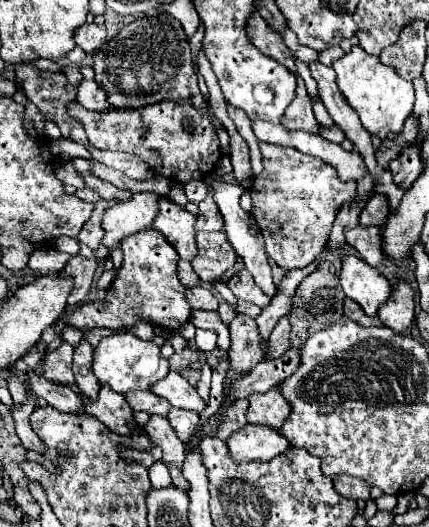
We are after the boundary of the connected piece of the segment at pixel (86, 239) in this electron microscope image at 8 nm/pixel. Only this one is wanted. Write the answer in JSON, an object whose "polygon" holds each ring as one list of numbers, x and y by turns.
{"polygon":[[106,199,98,201,98,203,94,205,94,211,92,211,90,221,88,221,88,223,86,223,86,227,80,231,78,241,86,243,86,245,93,250,97,249,98,245,102,243,102,237,104,237,104,229,102,229,102,217,104,217,104,213,106,213,110,207,114,207,114,205,116,205,114,201,106,201]]}

